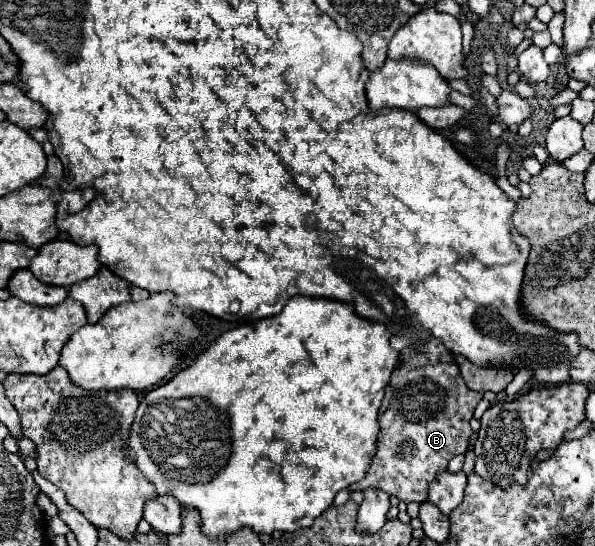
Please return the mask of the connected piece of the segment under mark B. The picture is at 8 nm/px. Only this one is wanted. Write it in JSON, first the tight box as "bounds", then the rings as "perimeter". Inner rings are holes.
{"bounds":[350,340,482,502],"perimeter":[[[428,340],[422,350],[404,350],[404,366],[392,374],[380,406],[380,434],[376,456],[362,482],[350,490],[380,488],[402,502],[426,502],[428,484],[456,454],[468,450],[472,436],[470,420],[482,394],[472,392],[454,362],[452,352],[440,340]]]}

